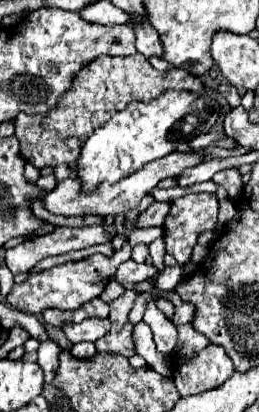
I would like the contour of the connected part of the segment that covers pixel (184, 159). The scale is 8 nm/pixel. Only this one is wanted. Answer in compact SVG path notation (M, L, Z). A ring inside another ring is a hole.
M186 151L186 153L170 153L164 159L156 159L154 163L146 163L146 167L142 167L142 171L136 171L134 175L130 175L128 179L120 179L118 183L100 183L94 191L84 191L80 179L68 177L64 181L60 181L56 185L54 191L50 191L44 197L44 207L54 213L54 215L64 215L64 217L74 217L74 215L126 215L130 209L138 207L140 199L158 185L158 181L166 179L166 177L178 177L184 169L194 167L198 163L204 161L204 153L196 153L196 151Z

